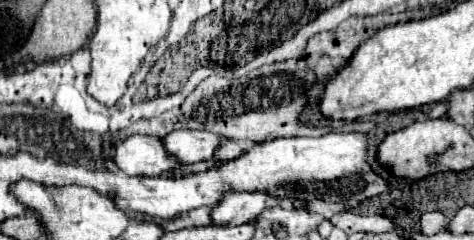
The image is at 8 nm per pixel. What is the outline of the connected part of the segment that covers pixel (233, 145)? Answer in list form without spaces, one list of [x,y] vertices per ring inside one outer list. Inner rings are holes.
[[[224,139],[224,145],[220,145],[220,149],[216,149],[214,153],[214,161],[226,161],[226,159],[234,159],[240,153],[244,153],[244,143],[240,141],[228,141]]]

